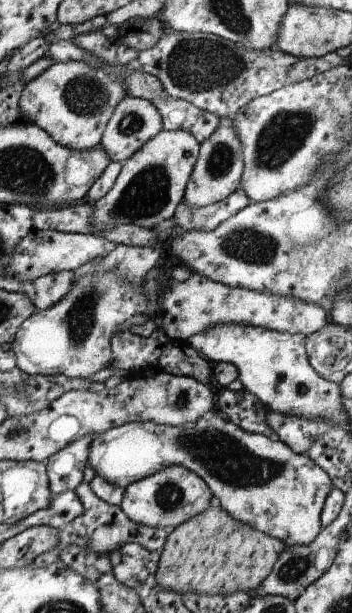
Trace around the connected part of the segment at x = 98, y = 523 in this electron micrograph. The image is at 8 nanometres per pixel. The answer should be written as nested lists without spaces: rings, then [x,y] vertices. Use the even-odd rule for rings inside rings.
[[[82,482],[75,491],[79,496],[83,506],[84,513],[79,515],[72,523],[65,525],[60,529],[61,541],[55,550],[42,554],[34,560],[33,566],[39,568],[50,567],[54,562],[60,561],[60,551],[65,550],[68,546],[76,544],[85,550],[92,550],[99,554],[110,555],[120,550],[126,544],[139,543],[148,549],[161,552],[167,542],[167,537],[171,530],[145,526],[136,523],[118,504],[109,504],[104,501],[92,488],[91,482]]]

